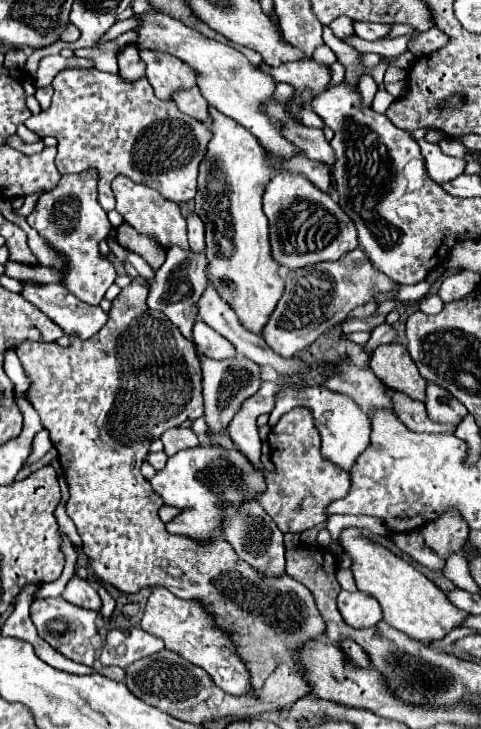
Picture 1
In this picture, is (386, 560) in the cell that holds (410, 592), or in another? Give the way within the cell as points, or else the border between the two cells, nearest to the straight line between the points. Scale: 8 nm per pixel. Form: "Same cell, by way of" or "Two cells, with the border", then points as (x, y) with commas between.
Same cell, by way of (394, 576)

